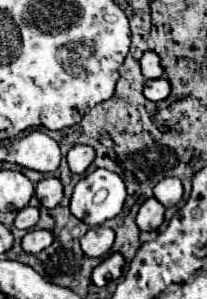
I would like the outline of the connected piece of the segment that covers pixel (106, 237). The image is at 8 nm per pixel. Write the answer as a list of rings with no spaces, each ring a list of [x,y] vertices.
[[[94,227],[80,239],[80,243],[88,257],[104,257],[114,243],[114,231],[108,227]]]

